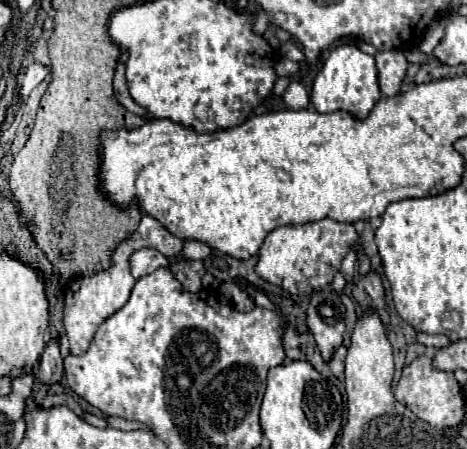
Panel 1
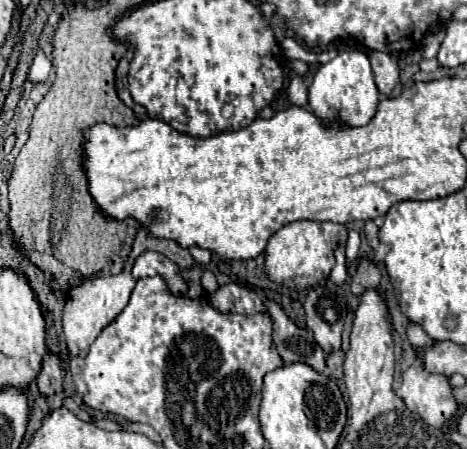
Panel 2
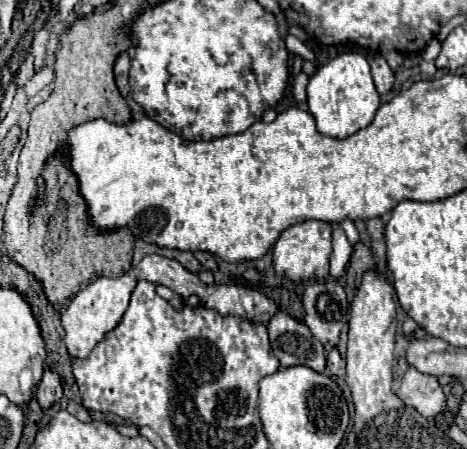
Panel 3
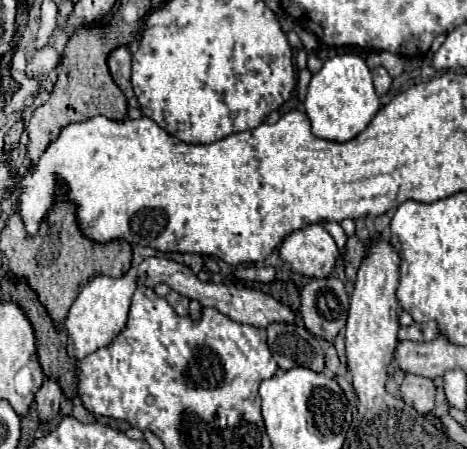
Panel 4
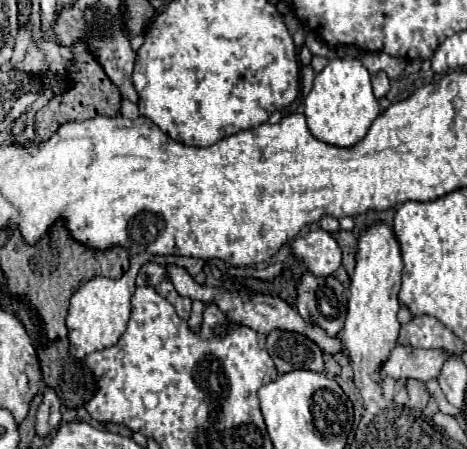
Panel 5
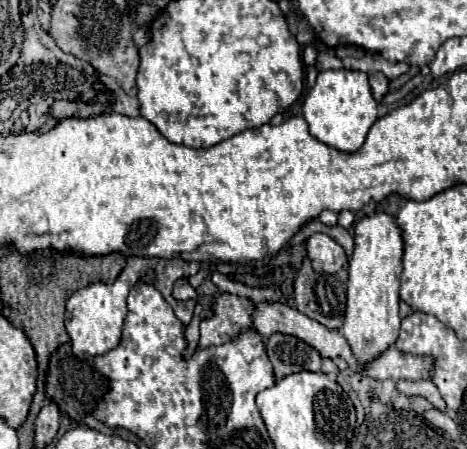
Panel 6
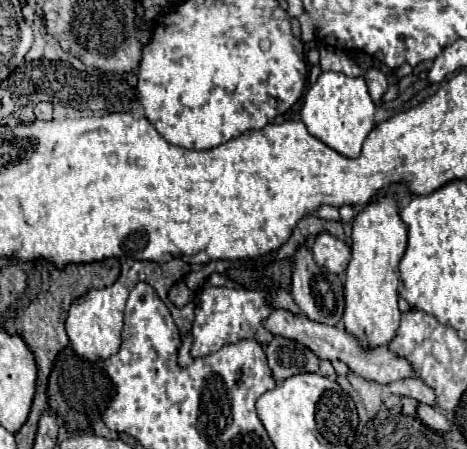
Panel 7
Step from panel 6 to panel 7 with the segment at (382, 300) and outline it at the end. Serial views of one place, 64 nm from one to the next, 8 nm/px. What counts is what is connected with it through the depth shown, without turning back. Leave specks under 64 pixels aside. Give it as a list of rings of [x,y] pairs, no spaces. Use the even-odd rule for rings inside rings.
[[[386,196],[382,200],[370,202],[352,224],[352,260],[346,268],[346,312],[344,330],[352,334],[362,348],[386,346],[400,326],[398,310],[398,264],[406,250],[408,226],[400,220],[398,204],[394,198]]]

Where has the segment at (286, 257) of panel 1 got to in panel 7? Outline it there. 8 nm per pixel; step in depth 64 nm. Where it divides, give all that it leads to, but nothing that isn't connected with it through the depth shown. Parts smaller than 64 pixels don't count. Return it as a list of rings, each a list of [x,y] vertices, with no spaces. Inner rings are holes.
[[[322,232],[316,236],[314,244],[312,244],[312,256],[314,256],[314,262],[322,268],[326,268],[328,272],[332,274],[340,274],[346,270],[350,258],[352,258],[352,252],[350,252],[350,246],[346,242],[340,242],[336,240],[332,234],[328,232]]]

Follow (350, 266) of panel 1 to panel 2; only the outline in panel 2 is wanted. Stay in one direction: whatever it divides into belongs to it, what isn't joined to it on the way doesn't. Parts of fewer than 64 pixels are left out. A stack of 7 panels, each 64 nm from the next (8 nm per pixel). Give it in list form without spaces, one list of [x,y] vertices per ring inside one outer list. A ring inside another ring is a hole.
[[[350,230],[348,242],[346,242],[346,266],[354,266],[356,258],[358,258],[358,248],[360,248],[360,236],[356,230]]]

